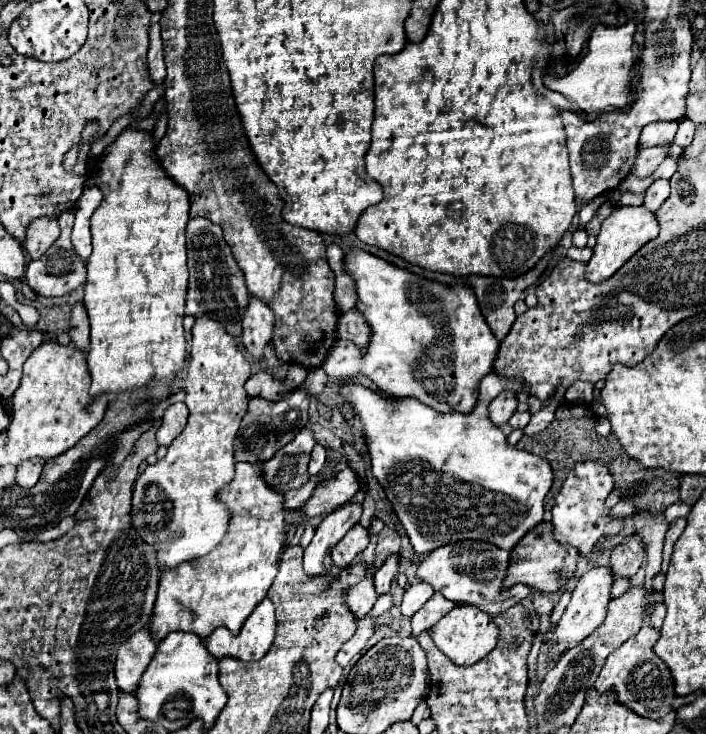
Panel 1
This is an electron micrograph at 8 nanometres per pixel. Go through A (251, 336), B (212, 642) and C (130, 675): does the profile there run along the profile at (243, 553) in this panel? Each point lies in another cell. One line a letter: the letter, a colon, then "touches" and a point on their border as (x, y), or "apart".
A: apart
B: touches (240, 628)
C: touches (151, 635)

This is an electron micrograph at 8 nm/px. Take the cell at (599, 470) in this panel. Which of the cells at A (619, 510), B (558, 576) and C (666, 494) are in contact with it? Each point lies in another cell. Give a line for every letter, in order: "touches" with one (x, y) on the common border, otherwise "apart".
A: touches (613, 517)
B: touches (562, 543)
C: touches (574, 466)

